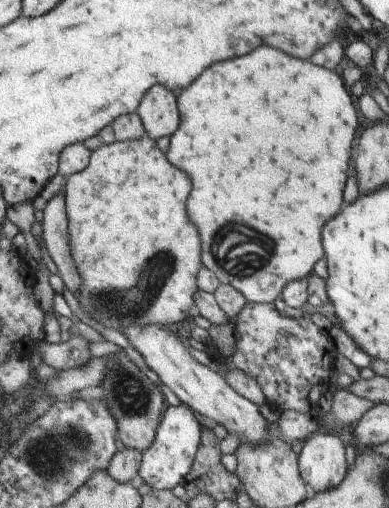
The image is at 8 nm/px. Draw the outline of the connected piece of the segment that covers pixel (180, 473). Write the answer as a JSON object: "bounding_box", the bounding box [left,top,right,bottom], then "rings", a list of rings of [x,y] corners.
{"bounding_box":[140,404,203,490],"rings":[[[186,404],[168,405],[162,415],[153,445],[143,453],[140,480],[149,483],[153,489],[171,490],[183,484],[191,473],[203,441],[203,427]]]}

